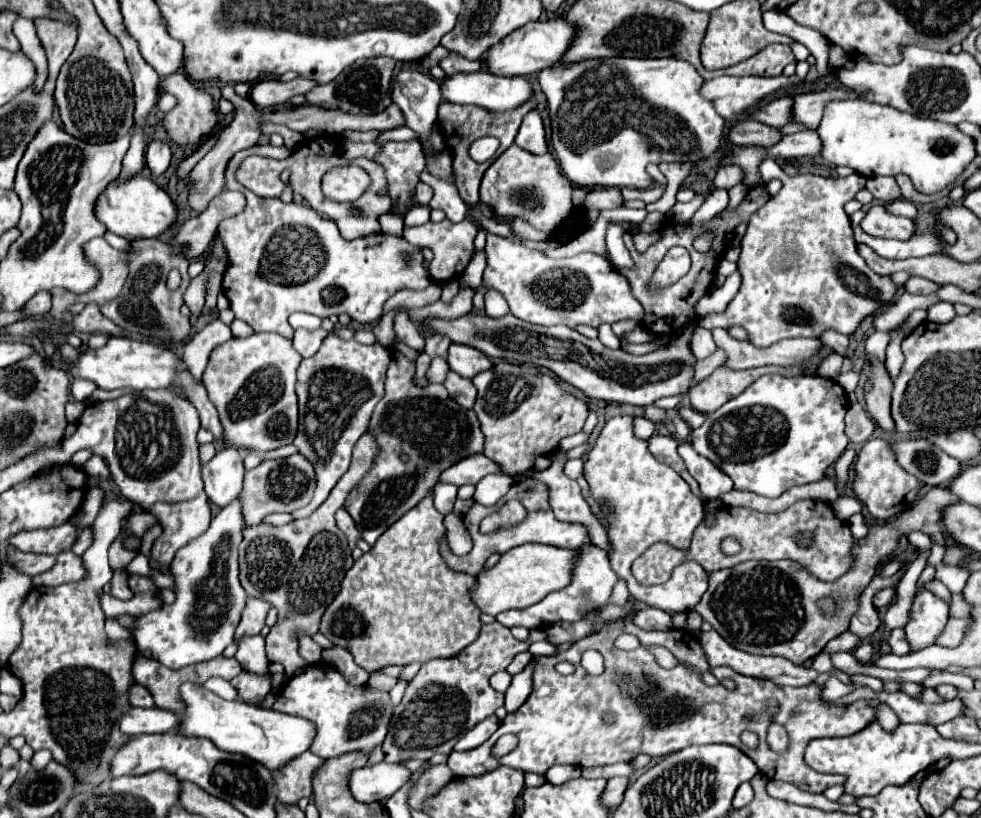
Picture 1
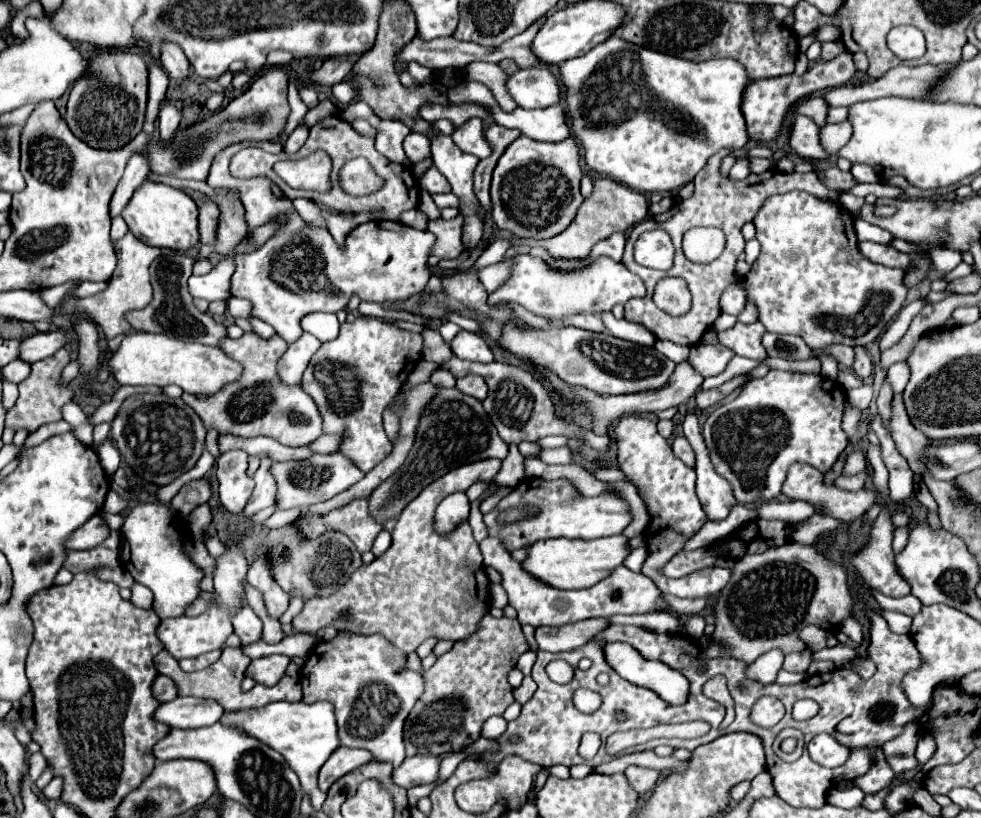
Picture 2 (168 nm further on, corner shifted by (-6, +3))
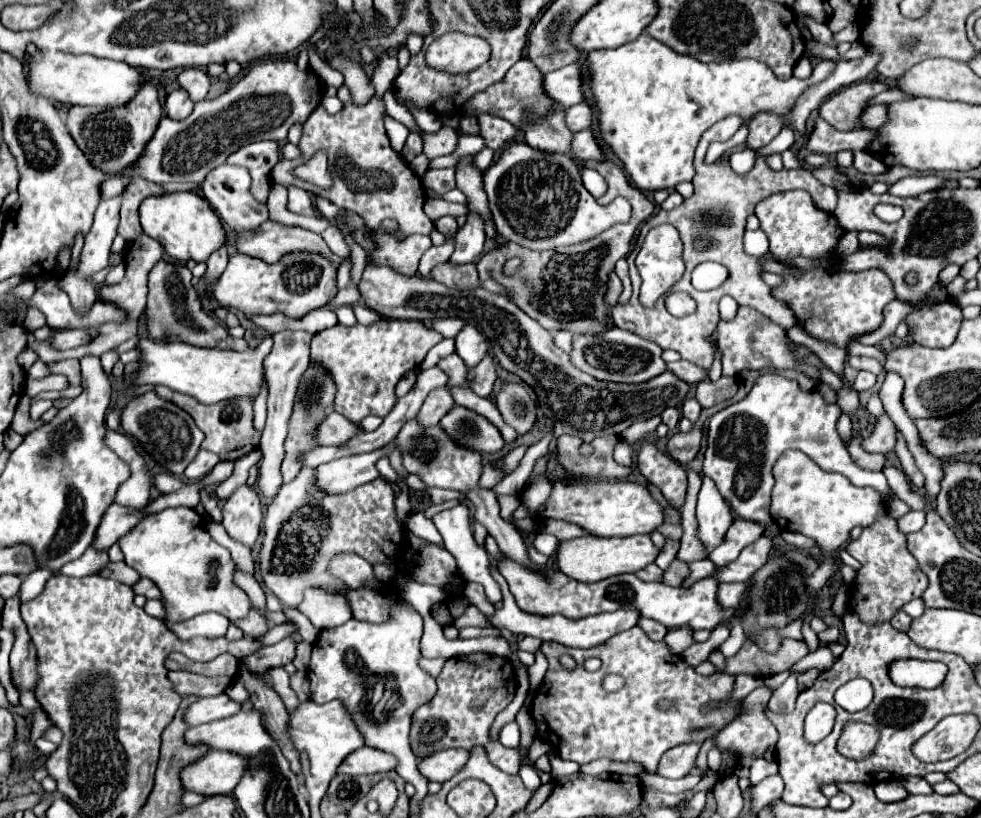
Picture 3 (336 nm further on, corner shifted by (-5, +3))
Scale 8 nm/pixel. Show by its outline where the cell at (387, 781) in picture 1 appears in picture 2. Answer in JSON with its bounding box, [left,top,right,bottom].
[392,756,440,788]

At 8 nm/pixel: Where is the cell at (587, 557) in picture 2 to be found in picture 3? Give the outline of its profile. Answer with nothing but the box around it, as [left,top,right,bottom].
[557,534,661,582]

